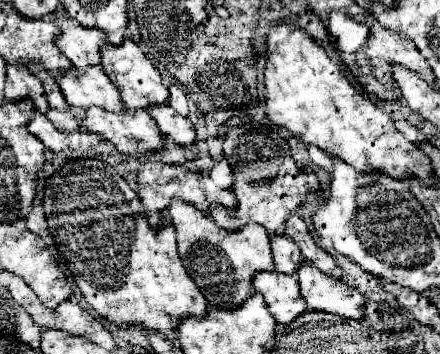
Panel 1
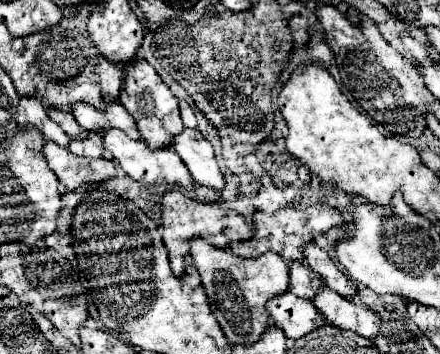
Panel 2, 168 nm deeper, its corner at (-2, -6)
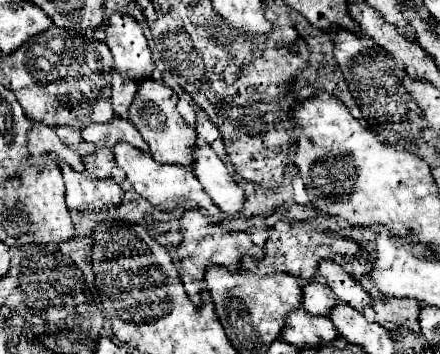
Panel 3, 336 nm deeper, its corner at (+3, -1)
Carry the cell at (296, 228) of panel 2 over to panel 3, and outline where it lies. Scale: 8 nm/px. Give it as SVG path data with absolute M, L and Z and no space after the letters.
M295 223L291 227L279 229L273 227L269 229L271 239L265 243L265 257L263 261L253 261L249 257L245 257L245 261L241 263L245 271L249 273L257 273L257 275L267 275L267 273L287 273L293 277L299 277L303 281L313 281L319 275L319 265L321 261L333 261L337 255L341 257L359 257L361 249L355 241L351 239L343 239L335 233L309 233L301 229L301 223Z

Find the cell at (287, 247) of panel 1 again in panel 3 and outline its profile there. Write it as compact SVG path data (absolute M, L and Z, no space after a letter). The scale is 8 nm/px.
M313 281L313 285L303 285L303 293L305 293L303 307L311 315L329 317L333 307L337 307L341 303L327 285L321 285L317 281Z

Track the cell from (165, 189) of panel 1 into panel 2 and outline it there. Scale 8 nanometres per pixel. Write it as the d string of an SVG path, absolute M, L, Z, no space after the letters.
M168 190L162 194L162 218L160 218L160 232L162 232L162 240L170 252L170 266L174 274L182 274L184 272L184 256L188 254L188 246L186 242L192 236L202 236L206 238L210 244L214 246L222 246L226 248L232 240L242 240L242 238L250 238L252 236L252 228L246 220L244 214L238 214L234 210L226 210L220 208L218 202L200 202L194 198L186 198L182 192L178 190Z

